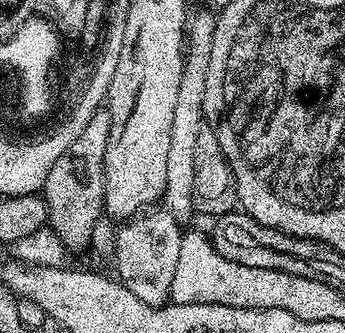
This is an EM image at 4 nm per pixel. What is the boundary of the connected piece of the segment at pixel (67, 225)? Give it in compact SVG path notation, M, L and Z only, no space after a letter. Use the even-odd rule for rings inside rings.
M100 110L89 118L89 126L81 130L78 138L53 162L53 170L49 170L49 178L45 178L41 189L41 199L47 205L46 223L49 222L50 231L63 243L68 253L83 252L91 244L91 235L95 232L95 223L99 220L99 212L104 211L103 207L103 147L107 144L107 126L109 117L106 111Z

